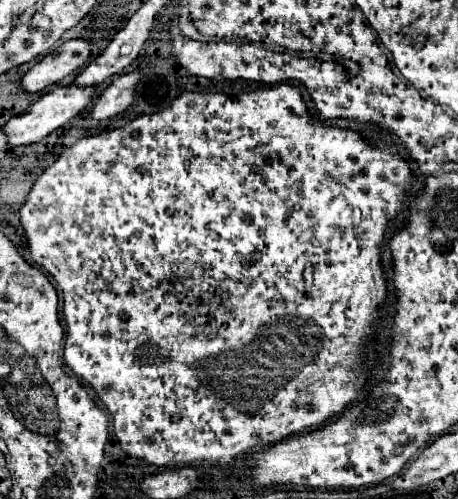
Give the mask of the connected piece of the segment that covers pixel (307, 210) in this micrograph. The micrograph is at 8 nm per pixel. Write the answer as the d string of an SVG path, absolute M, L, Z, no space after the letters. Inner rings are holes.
M272 85L238 97L224 93L182 93L160 113L142 115L124 129L84 137L66 149L34 183L28 201L20 209L20 221L34 263L44 267L62 289L68 327L64 361L79 378L96 389L96 395L112 413L114 432L122 449L160 469L218 465L228 471L246 453L268 449L272 443L302 433L302 429L324 425L324 421L360 397L370 367L370 361L362 363L360 351L368 343L374 323L380 321L378 311L386 299L380 245L388 221L402 211L412 183L412 171L398 157L396 147L372 147L356 131L314 123L308 117L300 89L292 85ZM308 229L312 229L312 237L302 237ZM254 253L260 253L260 257L250 261ZM216 295L222 297L222 305L210 313L210 299ZM196 313L208 315L210 321L196 325Z

